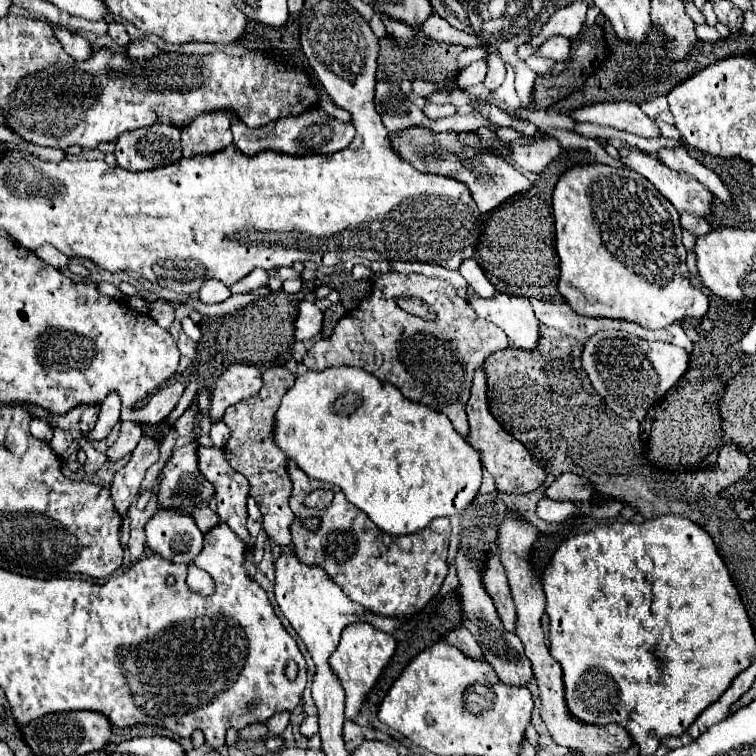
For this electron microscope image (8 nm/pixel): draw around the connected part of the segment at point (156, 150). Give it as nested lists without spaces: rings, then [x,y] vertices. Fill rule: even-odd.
[[[156,123],[146,129],[122,133],[116,141],[116,163],[128,171],[146,171],[170,165],[182,157],[180,129]]]

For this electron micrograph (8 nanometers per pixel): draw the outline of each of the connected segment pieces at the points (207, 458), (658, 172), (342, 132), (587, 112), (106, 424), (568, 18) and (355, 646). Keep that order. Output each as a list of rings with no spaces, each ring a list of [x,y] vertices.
[[[198,447],[198,461],[202,475],[214,485],[216,489],[216,513],[220,521],[230,525],[230,529],[250,547],[250,533],[246,529],[246,499],[248,499],[248,481],[244,475],[234,471],[224,451],[218,447]]]
[[[620,147],[618,153],[620,153],[620,161],[626,167],[630,167],[632,171],[638,171],[642,177],[646,177],[666,199],[670,199],[670,203],[676,207],[678,213],[688,211],[696,217],[708,217],[710,215],[712,193],[702,183],[698,183],[694,177],[690,177],[686,173],[674,173],[672,169],[666,169],[666,165],[662,165],[662,161],[658,161],[656,157],[646,155],[646,153],[642,153],[638,149],[632,149],[632,147]]]
[[[314,107],[300,115],[278,119],[270,125],[258,127],[258,129],[250,129],[242,121],[234,121],[232,133],[234,133],[234,145],[246,155],[256,155],[256,153],[268,151],[268,149],[280,151],[280,153],[290,153],[290,155],[330,155],[334,151],[348,147],[356,135],[356,129],[354,129],[352,121],[350,123],[336,121],[320,107]]]
[[[630,101],[620,103],[594,103],[588,107],[580,107],[576,111],[568,113],[574,121],[588,121],[596,125],[608,125],[626,133],[634,133],[640,137],[660,137],[658,127],[652,119],[646,117],[646,113]]]
[[[108,395],[108,399],[100,405],[100,415],[98,415],[98,421],[96,421],[96,427],[92,431],[88,431],[88,437],[90,439],[106,439],[108,433],[112,431],[112,427],[116,425],[120,417],[120,397],[116,395]]]
[[[572,3],[570,7],[558,9],[550,17],[550,21],[544,25],[544,29],[536,37],[532,37],[530,45],[538,47],[538,45],[542,45],[546,39],[550,39],[554,35],[564,35],[568,39],[574,39],[580,33],[580,29],[584,27],[586,11],[588,11],[586,3]]]
[[[354,623],[354,625],[350,625],[342,631],[340,645],[330,655],[330,667],[332,667],[334,675],[340,679],[344,691],[346,691],[346,719],[352,721],[352,719],[358,717],[366,695],[376,685],[382,669],[386,667],[386,663],[394,655],[394,649],[396,649],[394,637],[384,633],[384,631],[374,629],[368,623]]]

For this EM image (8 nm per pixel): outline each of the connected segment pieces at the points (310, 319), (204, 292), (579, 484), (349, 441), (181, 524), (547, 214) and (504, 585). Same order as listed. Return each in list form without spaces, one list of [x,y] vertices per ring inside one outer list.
[[[302,301],[300,313],[296,319],[294,337],[298,341],[308,341],[308,339],[314,339],[320,331],[322,331],[322,311],[314,303]]]
[[[210,279],[200,287],[198,295],[200,295],[202,303],[208,303],[208,305],[210,303],[222,303],[222,301],[226,301],[230,297],[230,289],[222,281]]]
[[[564,473],[560,475],[548,489],[546,497],[554,501],[590,501],[596,495],[594,485],[590,481],[574,475],[574,473]]]
[[[356,367],[306,371],[282,397],[276,413],[276,445],[312,479],[338,485],[346,499],[362,509],[388,535],[406,535],[430,525],[436,517],[462,513],[482,483],[478,451],[452,427],[444,413],[408,401],[394,385],[378,381]]]
[[[158,509],[144,529],[148,547],[172,563],[192,563],[202,551],[204,533],[188,513]]]
[[[568,151],[558,161],[550,163],[544,173],[540,173],[534,189],[508,199],[498,209],[484,215],[484,231],[476,245],[474,259],[486,273],[488,281],[500,293],[536,297],[540,301],[562,301],[556,283],[560,277],[558,257],[556,257],[556,237],[554,237],[554,217],[550,211],[550,195],[554,191],[560,175],[570,167],[566,161],[580,161],[588,153]]]
[[[490,553],[490,559],[486,561],[486,571],[484,571],[482,581],[484,581],[484,587],[486,587],[488,595],[494,599],[494,605],[498,609],[498,615],[500,615],[506,631],[514,633],[514,627],[516,627],[514,601],[512,601],[508,579],[506,579],[506,573],[504,573],[504,567],[502,567],[498,555]]]

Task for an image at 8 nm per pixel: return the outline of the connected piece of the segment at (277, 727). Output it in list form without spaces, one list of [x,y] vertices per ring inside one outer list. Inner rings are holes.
[[[288,711],[276,713],[274,717],[270,717],[268,723],[266,723],[268,729],[270,729],[270,735],[280,735],[280,733],[286,729],[286,725],[288,725],[288,717],[290,717]]]

